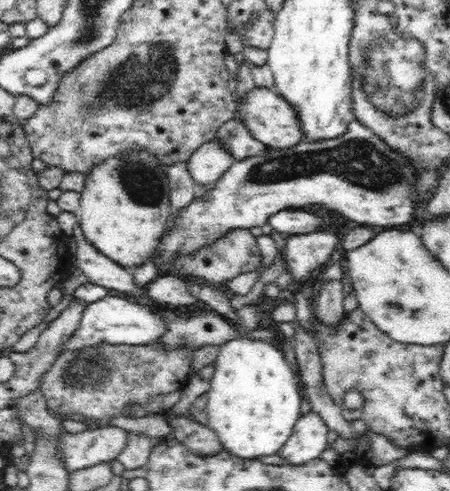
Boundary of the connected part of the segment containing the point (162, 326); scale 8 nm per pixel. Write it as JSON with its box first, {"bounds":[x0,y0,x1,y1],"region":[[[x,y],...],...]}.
{"bounds":[63,296,168,351],"region":[[[106,296],[102,300],[86,306],[78,331],[64,344],[63,349],[74,351],[87,347],[96,347],[101,343],[150,345],[162,338],[168,332],[164,317],[155,312],[153,306],[142,306],[131,298]]]}

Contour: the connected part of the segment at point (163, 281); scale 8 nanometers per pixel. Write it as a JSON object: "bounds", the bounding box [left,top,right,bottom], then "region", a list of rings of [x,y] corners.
{"bounds":[146,274,196,309],"region":[[[161,274],[146,286],[151,303],[166,305],[178,309],[189,309],[193,307],[196,298],[189,294],[188,285],[180,281],[179,276],[172,274]]]}

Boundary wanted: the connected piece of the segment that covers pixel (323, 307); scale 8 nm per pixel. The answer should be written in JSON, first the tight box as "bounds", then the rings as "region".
{"bounds":[314,280,345,330],"region":[[[338,280],[324,283],[320,287],[318,306],[314,310],[315,320],[336,330],[341,320],[345,317],[343,298],[343,285]]]}

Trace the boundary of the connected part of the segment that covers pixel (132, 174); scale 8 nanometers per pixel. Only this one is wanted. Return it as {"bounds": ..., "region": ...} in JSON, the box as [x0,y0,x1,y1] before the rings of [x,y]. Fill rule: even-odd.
{"bounds":[80,150,170,272],"region":[[[144,150],[124,153],[92,166],[80,197],[80,226],[88,243],[100,254],[133,272],[152,260],[165,234],[170,212],[166,165]]]}

